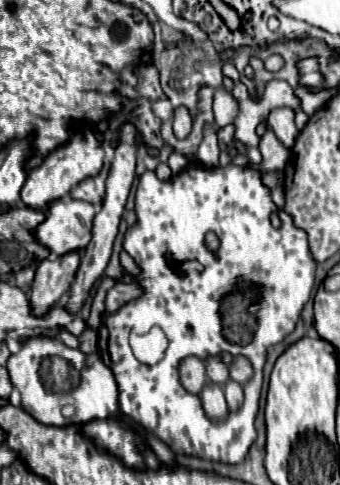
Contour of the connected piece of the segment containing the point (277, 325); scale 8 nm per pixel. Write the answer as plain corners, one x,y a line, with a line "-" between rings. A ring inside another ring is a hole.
193,163
193,165
189,165
187,169
183,169
179,175
173,175
173,177
167,179
167,181
159,181
157,175
155,175
153,171
145,171
145,173
139,177
139,185
137,185
137,193
135,193
137,223
135,223
133,227
127,229
125,239
123,239
123,249
125,249
125,251
135,259
135,263
139,265
139,275
135,277
135,281
139,283
143,295
137,297
137,299
133,299
133,301
129,301
129,303
125,303
119,311
115,311
115,313
105,313
105,315
103,315
103,323
101,323
99,331
97,331
97,335
99,335
99,355
105,357
107,367
113,371
113,375
115,375
115,379
117,379
117,385
119,385
119,409
121,409
121,413
129,415
129,419
133,419
135,423
139,423
145,430
157,435
159,439
163,439
163,443
167,443
169,447
175,447
177,453
197,455
197,457
205,457
205,459
219,461
219,463
241,463
241,461
245,459
245,455
247,455
251,443
253,443
255,437
257,437
257,431
255,431
255,417
257,417
257,411
259,411
259,391
261,391
261,381
263,381
265,351
267,351
271,345
281,343
281,341
295,329
297,319
299,319
299,315
301,315
301,309
303,309
303,305
307,303
307,299
309,299
309,295
311,295
311,289
313,289
313,281
315,281
315,261
313,261
313,257
311,257
311,253
309,253
305,231
299,229
299,227
295,227
293,217
291,217
289,213
285,213
283,209
281,209
283,225
281,225
281,229
273,229
269,217
271,217
271,213
277,211
277,209
279,209
279,207
277,207
277,205
273,203
273,199
271,199
271,189
261,181
261,171
257,171
257,169
249,167
249,165
245,165
245,167
241,167
241,165
227,165
227,167
213,167
213,169
209,169
209,167
201,167
201,165
-
207,233
215,233
215,235
217,235
217,239
219,239
219,249
217,249
217,251
209,251
209,249
207,249
207,243
205,243
205,235
207,235
-
167,257
169,257
169,259
175,259
177,263
199,261
199,263
203,265
203,271
173,269
173,267
167,263
-
249,285
255,287
259,297
259,301
247,309
249,313
253,313
253,315
257,317
257,339
253,339
253,343
249,343
249,347
229,347
229,343
225,343
225,339
222,335
223,325
220,314
221,301
225,295
233,291
243,291
245,287
-
153,325
159,325
159,327
165,331
165,335
167,335
167,339
169,339
169,349
167,349
165,357
163,357
157,365
145,367
145,365
139,363
139,361
135,359
135,355
131,353
131,347
129,347
129,331
131,331
133,327
153,327
-
221,353
231,353
233,357
237,357
237,355
247,357
247,359
251,361
251,365
253,365
253,377
249,379
249,391
245,391
245,405
243,405
239,411
229,413
225,421
213,421
213,419
209,419
209,417
205,415
199,395
193,395
193,393
189,393
187,389
183,389
183,385
181,385
181,381
179,381
179,363
181,363
181,359
191,357
191,355
197,357
197,359
207,359
209,355
221,355

